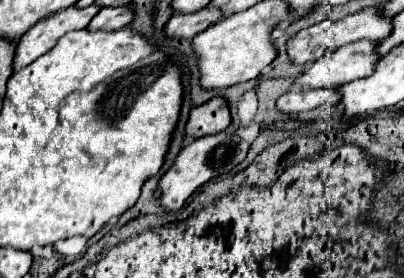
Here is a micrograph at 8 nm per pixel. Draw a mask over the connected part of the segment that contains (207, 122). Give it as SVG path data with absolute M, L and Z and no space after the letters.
M217 96L205 102L203 106L197 106L191 110L189 122L187 122L187 136L201 138L209 134L217 134L225 130L231 124L231 112L225 98Z

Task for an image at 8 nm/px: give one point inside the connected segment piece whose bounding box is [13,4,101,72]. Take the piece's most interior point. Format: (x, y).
(42, 37)

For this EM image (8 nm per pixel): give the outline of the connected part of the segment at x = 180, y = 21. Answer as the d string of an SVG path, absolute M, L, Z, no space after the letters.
M207 6L199 12L193 14L173 14L169 24L165 26L167 36L177 36L177 38L193 38L211 24L215 24L221 18L221 10Z

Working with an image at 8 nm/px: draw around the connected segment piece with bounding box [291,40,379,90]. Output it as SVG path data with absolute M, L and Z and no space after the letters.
M357 40L347 44L331 54L325 54L321 60L313 62L291 86L295 88L323 88L329 84L345 84L373 74L377 66L377 44L373 40Z

